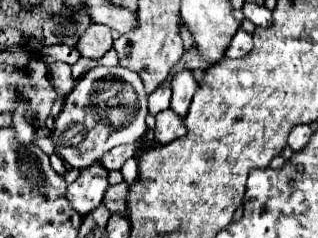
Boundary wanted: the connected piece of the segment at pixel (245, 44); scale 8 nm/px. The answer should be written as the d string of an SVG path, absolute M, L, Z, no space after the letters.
M238 29L232 43L228 45L228 51L224 53L224 57L230 57L230 59L238 59L238 57L244 57L246 53L252 51L252 35L246 33L244 29Z

